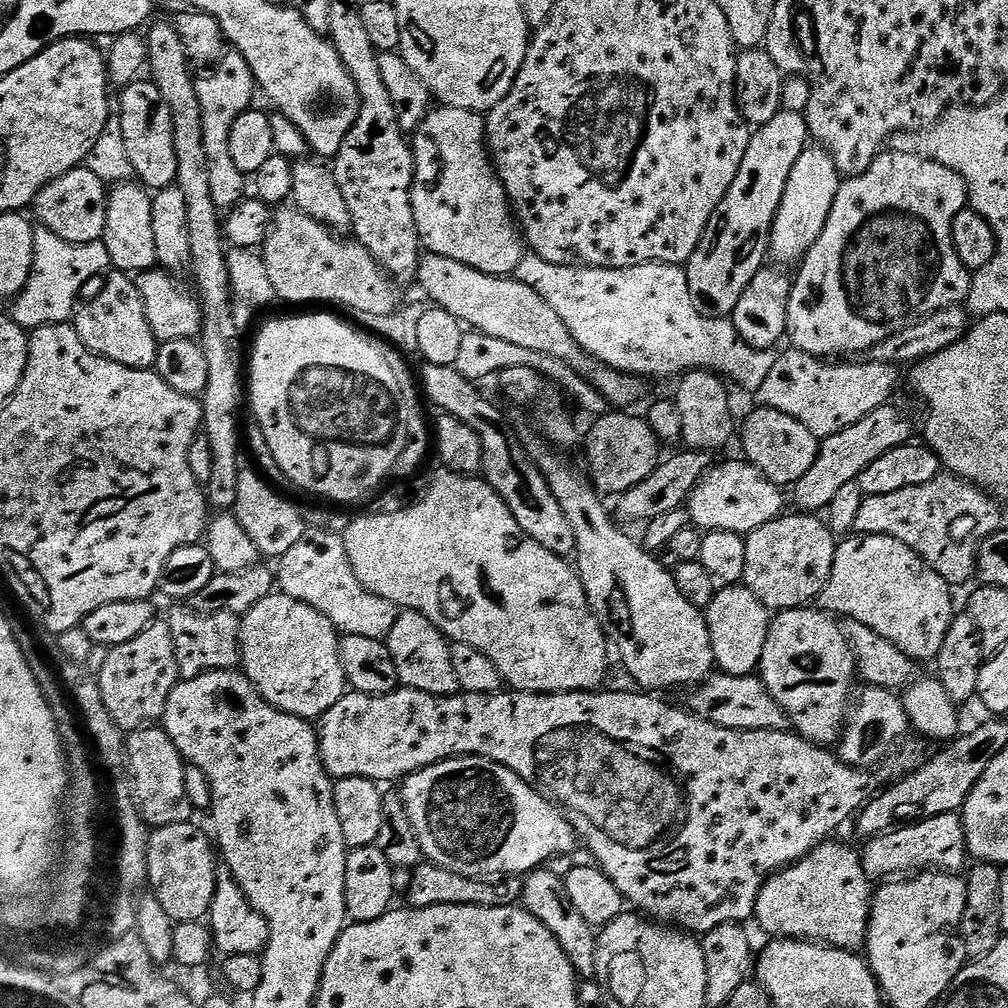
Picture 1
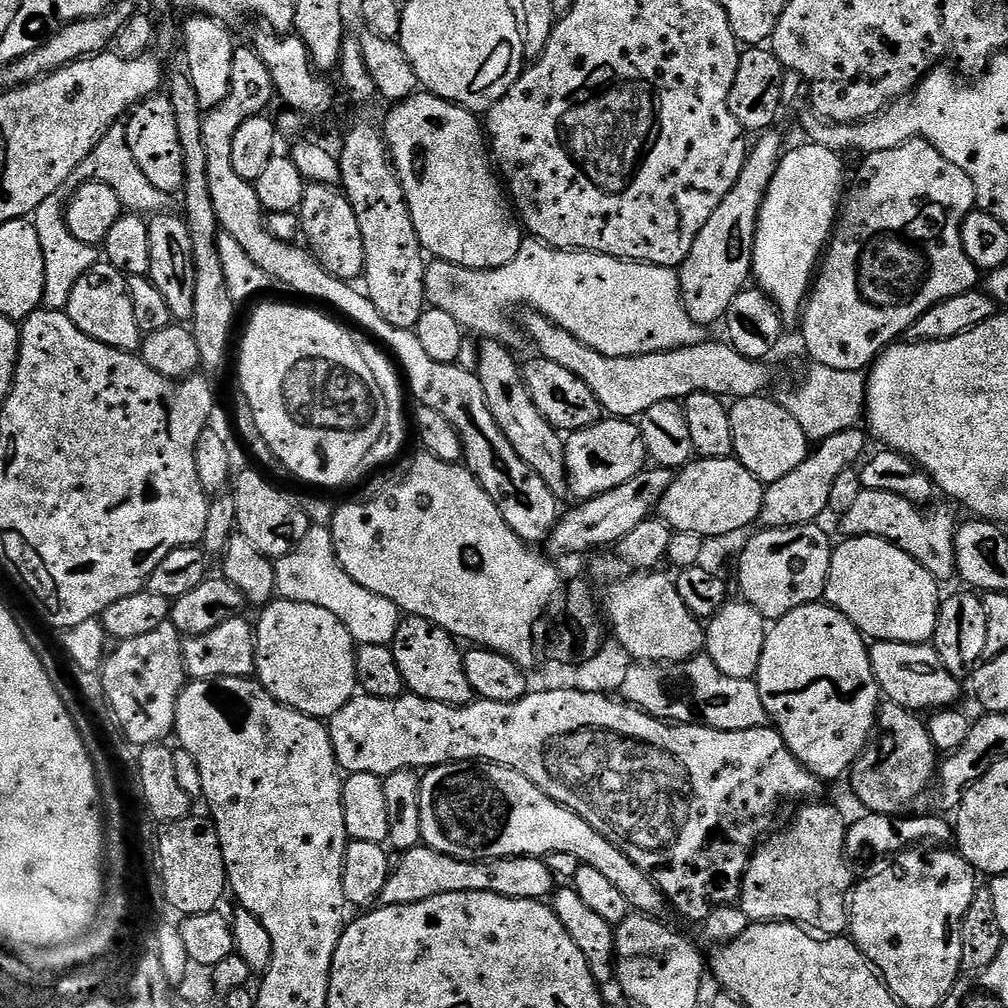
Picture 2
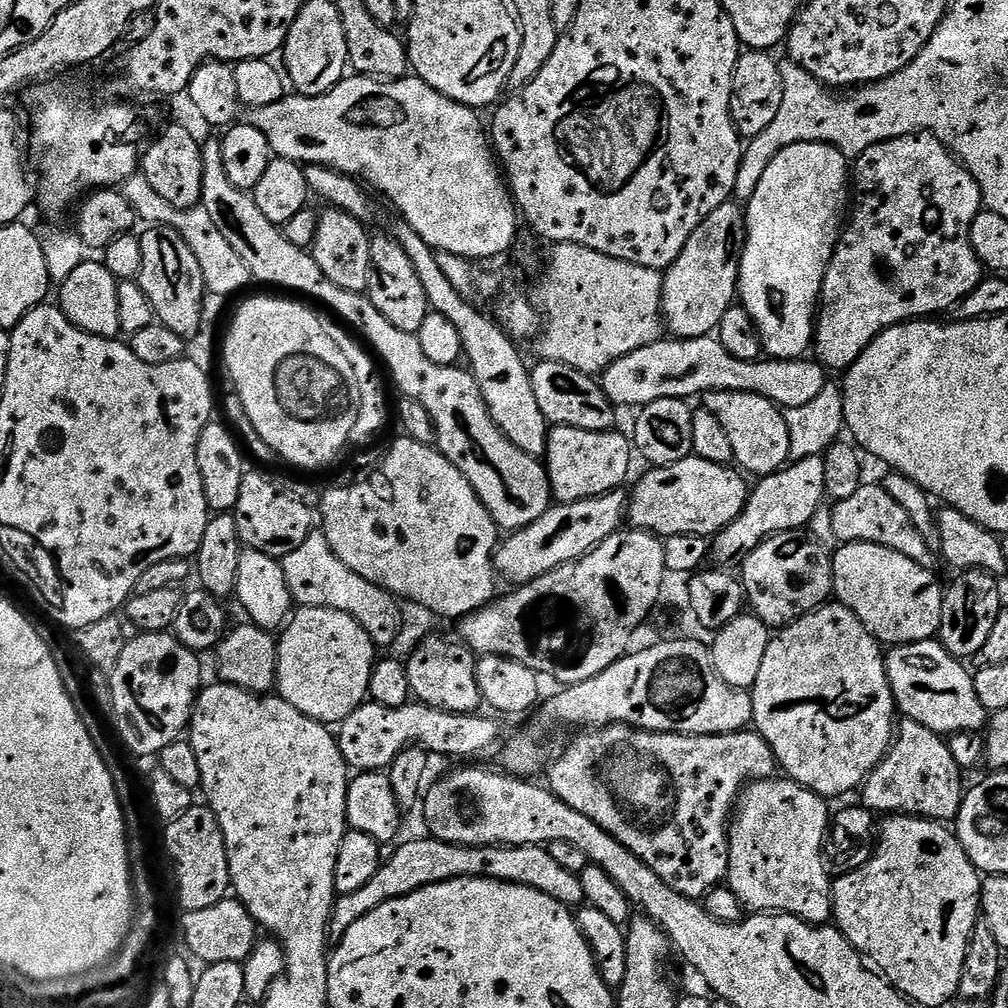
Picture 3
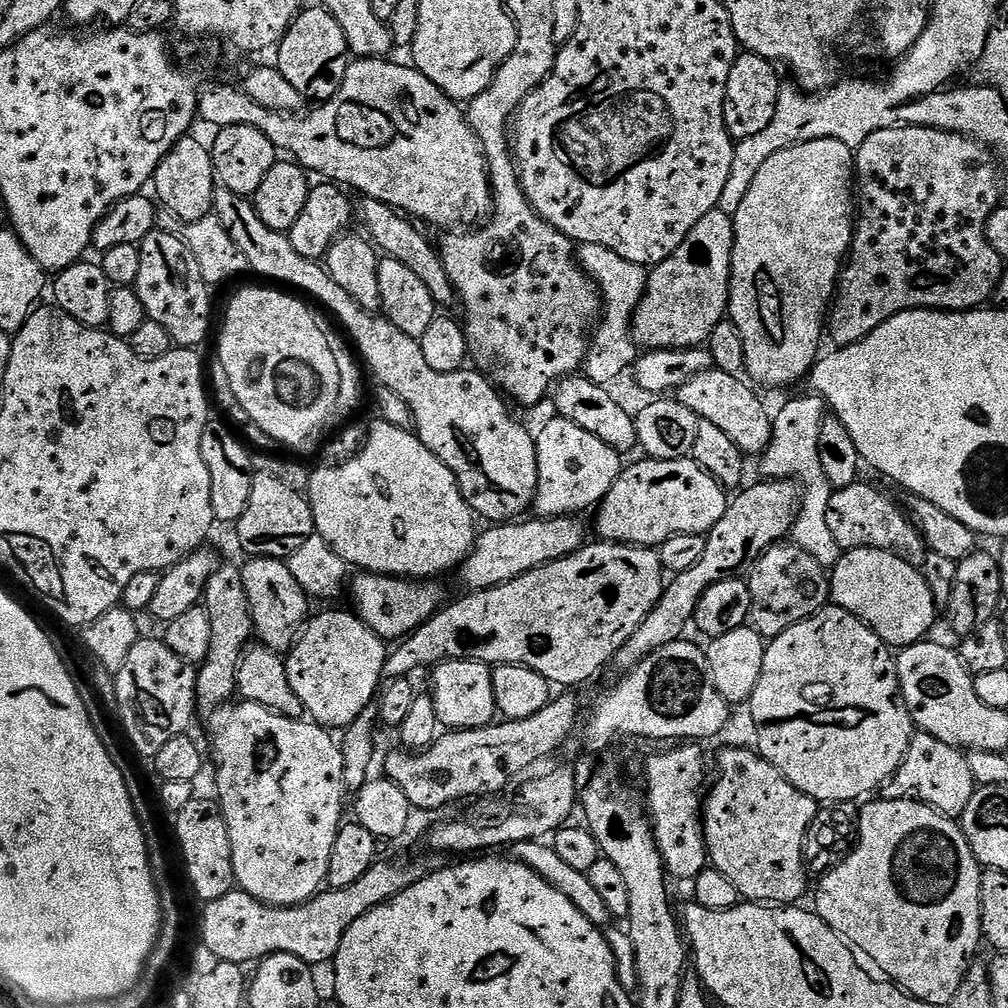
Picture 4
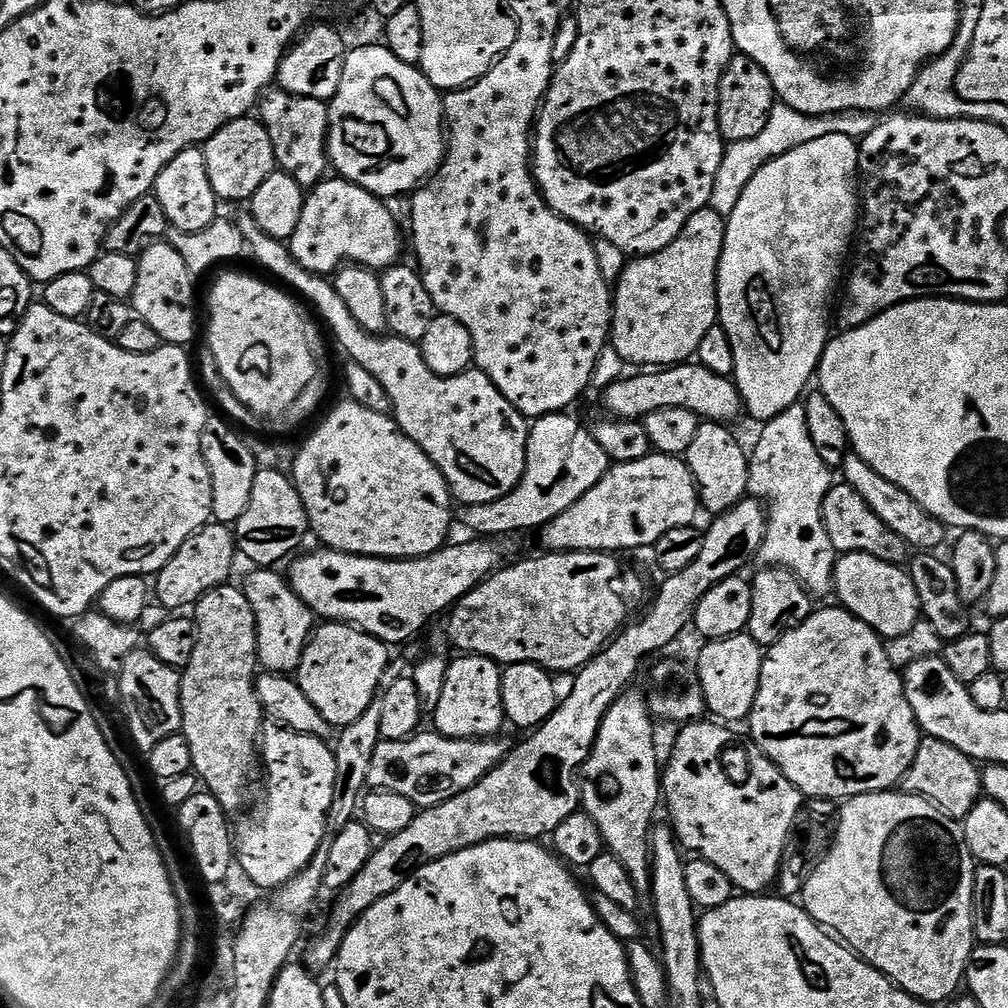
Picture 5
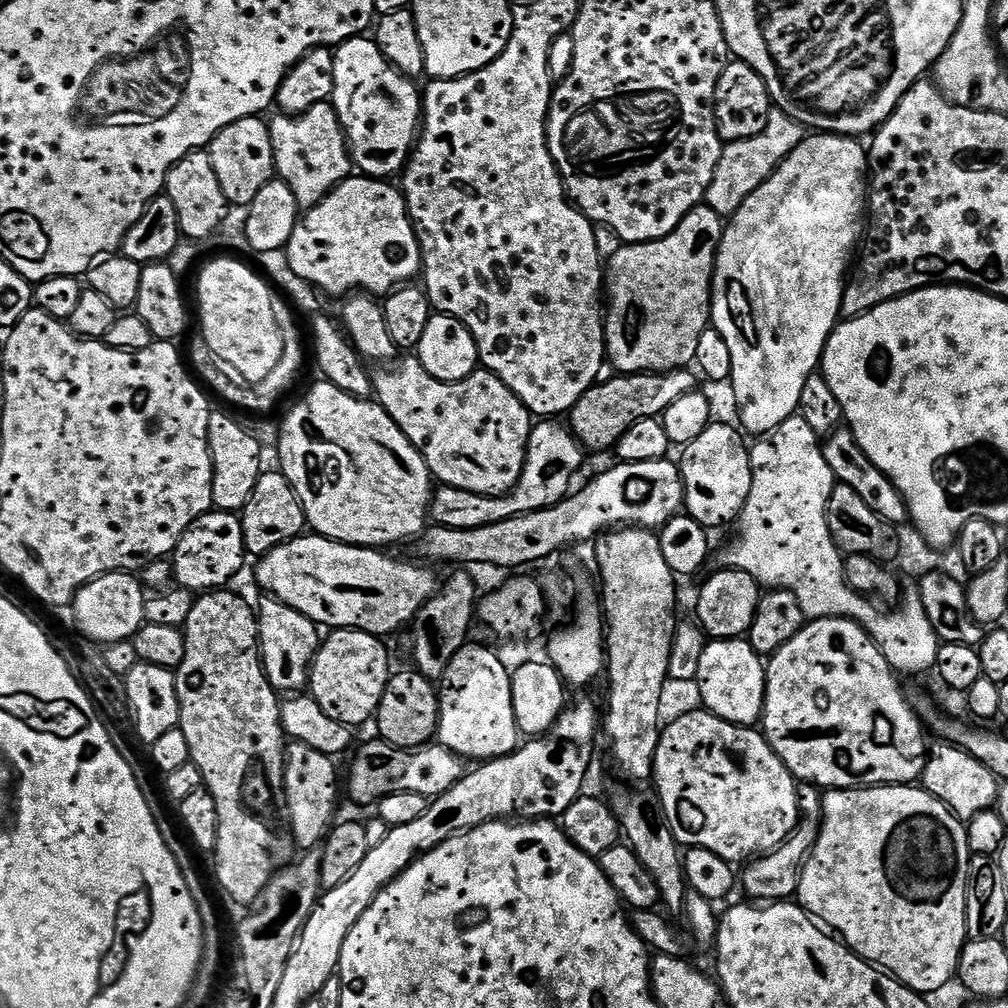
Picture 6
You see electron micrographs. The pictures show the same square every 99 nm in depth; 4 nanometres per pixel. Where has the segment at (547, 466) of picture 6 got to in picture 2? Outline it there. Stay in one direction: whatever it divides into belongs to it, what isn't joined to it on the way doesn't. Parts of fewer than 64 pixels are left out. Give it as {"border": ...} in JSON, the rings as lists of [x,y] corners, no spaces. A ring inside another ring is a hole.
{"border":[[[602,418],[589,428],[579,428],[565,439],[564,449],[568,486],[571,495],[576,495],[580,502],[606,494],[622,486],[622,482],[630,482],[630,478],[645,471],[648,460],[640,425],[628,418]]]}

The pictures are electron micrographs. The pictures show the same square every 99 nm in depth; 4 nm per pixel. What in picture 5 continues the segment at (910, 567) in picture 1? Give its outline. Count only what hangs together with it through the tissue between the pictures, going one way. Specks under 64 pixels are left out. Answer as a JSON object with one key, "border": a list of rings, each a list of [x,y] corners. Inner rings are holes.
{"border":[[[845,552],[837,559],[834,596],[846,611],[866,622],[885,641],[897,640],[922,620],[918,590],[909,573],[899,564],[882,562],[882,558],[870,554]]]}

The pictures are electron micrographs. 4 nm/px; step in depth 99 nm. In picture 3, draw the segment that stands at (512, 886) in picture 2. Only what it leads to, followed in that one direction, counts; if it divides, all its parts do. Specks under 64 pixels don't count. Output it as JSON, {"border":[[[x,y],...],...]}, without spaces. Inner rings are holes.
{"border":[[[435,838],[428,840],[408,840],[392,857],[381,863],[378,874],[362,886],[362,890],[354,890],[354,894],[337,896],[332,906],[330,932],[339,938],[358,922],[358,918],[366,918],[370,910],[378,910],[386,902],[394,898],[402,898],[414,890],[422,890],[426,886],[434,886],[438,882],[446,882],[454,878],[486,878],[507,884],[517,884],[538,890],[550,898],[564,904],[569,910],[576,910],[585,903],[584,891],[579,875],[570,870],[562,870],[562,865],[549,854],[547,847],[539,844],[487,844],[471,848],[461,844],[442,842]]]}

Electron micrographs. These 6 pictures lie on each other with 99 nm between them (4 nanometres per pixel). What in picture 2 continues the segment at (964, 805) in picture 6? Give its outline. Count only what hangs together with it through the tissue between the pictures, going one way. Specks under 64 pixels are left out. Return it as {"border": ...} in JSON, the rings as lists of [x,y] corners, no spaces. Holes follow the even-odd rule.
{"border":[[[891,702],[881,703],[876,713],[874,735],[863,754],[852,763],[850,781],[852,792],[865,813],[874,816],[898,816],[909,811],[908,808],[924,791],[933,787],[938,776],[938,753],[930,738],[927,723],[917,713]]]}

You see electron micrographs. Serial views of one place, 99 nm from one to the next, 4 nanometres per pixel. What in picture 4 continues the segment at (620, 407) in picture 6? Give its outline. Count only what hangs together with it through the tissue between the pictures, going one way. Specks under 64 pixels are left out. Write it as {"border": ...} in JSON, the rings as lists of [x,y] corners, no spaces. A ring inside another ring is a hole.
{"border":[[[713,366],[682,382],[682,386],[675,389],[674,399],[682,402],[686,410],[694,410],[694,414],[701,420],[718,426],[718,430],[724,431],[730,437],[730,442],[734,442],[734,446],[738,446],[745,457],[756,458],[771,446],[773,427],[773,417],[764,409],[759,394],[761,395],[747,379],[726,374]]]}

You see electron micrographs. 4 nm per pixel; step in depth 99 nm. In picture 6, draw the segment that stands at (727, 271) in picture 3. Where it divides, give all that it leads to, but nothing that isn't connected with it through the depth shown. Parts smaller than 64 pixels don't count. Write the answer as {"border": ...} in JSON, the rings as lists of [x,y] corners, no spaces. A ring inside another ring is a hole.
{"border":[[[701,206],[690,210],[686,218],[666,238],[646,242],[645,244],[624,244],[612,256],[612,268],[606,272],[606,323],[604,326],[604,343],[606,345],[606,356],[611,367],[620,374],[635,374],[637,372],[675,372],[684,370],[695,361],[698,350],[698,338],[708,327],[712,318],[712,273],[716,271],[716,255],[720,249],[720,239],[724,237],[725,221],[714,209]]]}

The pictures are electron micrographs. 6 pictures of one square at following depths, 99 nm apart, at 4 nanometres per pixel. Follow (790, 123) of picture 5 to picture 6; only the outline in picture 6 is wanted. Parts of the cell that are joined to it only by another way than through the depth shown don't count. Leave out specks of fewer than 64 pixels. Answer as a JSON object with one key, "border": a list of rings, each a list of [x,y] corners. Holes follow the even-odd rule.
{"border":[[[773,107],[771,114],[768,116],[768,125],[766,130],[762,130],[762,134],[758,134],[749,140],[739,140],[733,144],[724,144],[718,166],[714,170],[714,178],[708,187],[706,197],[707,207],[716,211],[722,218],[731,218],[733,214],[742,206],[742,202],[746,202],[746,198],[750,194],[754,194],[754,190],[758,190],[758,186],[762,186],[762,182],[766,182],[772,177],[776,167],[795,150],[806,138],[806,130],[798,122],[794,122],[792,116],[788,116],[784,112],[783,107]]]}

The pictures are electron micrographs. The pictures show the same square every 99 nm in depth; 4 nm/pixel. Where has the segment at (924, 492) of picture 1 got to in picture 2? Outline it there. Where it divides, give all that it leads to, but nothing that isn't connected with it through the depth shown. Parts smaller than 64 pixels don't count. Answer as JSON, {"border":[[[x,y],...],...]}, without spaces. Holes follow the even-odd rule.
{"border":[[[863,489],[858,498],[839,517],[840,528],[845,537],[877,536],[896,544],[906,554],[910,554],[937,581],[953,579],[956,576],[956,555],[954,554],[954,538],[958,520],[952,517],[948,508],[936,508],[932,513],[925,510],[919,503],[912,503],[896,493],[882,490]]]}

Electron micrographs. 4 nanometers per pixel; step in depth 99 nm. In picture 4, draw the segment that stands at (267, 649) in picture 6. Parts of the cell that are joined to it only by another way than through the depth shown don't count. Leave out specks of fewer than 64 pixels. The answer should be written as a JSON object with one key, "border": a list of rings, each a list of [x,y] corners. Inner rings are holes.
{"border":[[[257,556],[240,568],[242,586],[246,586],[246,598],[252,607],[254,636],[263,647],[271,652],[287,654],[291,652],[306,621],[309,619],[310,597],[298,586],[294,574],[290,574],[284,560],[271,560],[268,556]]]}

